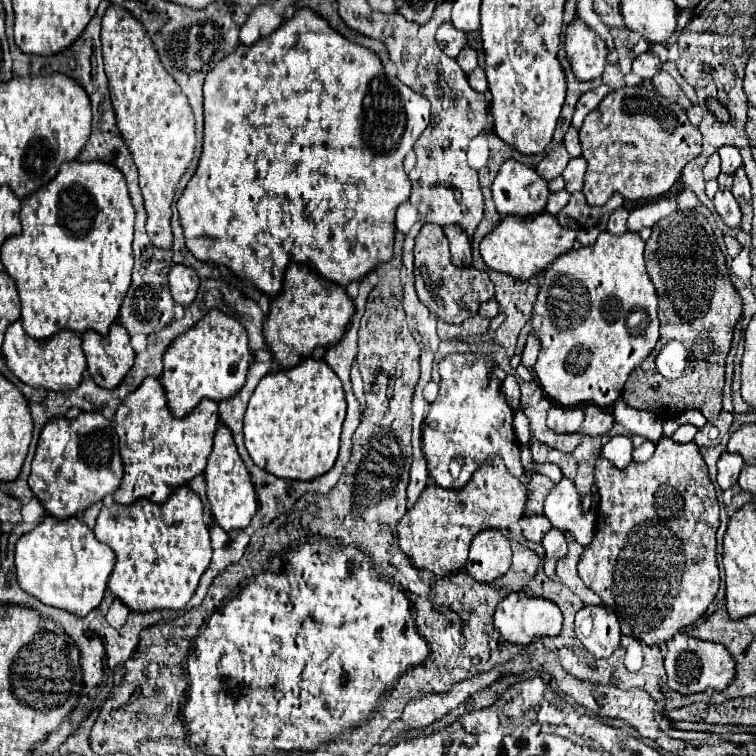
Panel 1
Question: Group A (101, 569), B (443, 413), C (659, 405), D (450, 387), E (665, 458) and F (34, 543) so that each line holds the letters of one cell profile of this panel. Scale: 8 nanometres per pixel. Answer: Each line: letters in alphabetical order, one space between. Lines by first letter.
A F
B D
C
E

